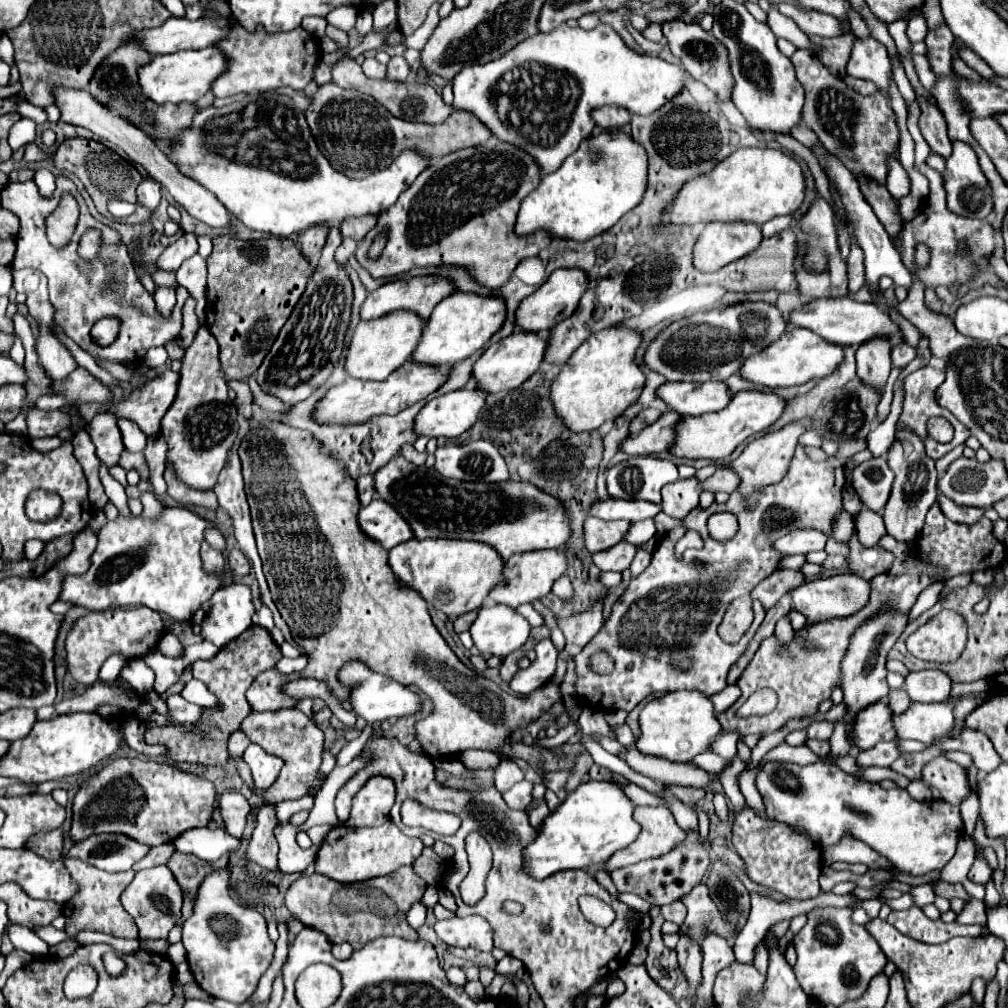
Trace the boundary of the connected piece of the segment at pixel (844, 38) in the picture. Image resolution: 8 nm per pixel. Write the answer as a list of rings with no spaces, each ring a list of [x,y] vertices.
[[[845,33],[841,37],[819,37],[819,35],[809,35],[809,39],[813,43],[819,43],[823,45],[823,53],[819,53],[819,59],[829,67],[831,73],[835,73],[837,77],[845,77],[845,65],[849,61],[849,55],[851,55],[851,49],[853,49],[853,43],[855,43],[855,35],[853,33]]]

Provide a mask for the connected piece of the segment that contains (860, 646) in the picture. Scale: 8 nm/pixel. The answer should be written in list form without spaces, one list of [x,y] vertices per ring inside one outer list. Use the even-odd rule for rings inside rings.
[[[879,611],[879,615],[873,615],[871,619],[865,619],[855,633],[851,635],[847,655],[843,657],[841,663],[841,689],[845,693],[845,703],[849,707],[849,719],[847,719],[847,731],[851,731],[853,717],[857,711],[863,707],[883,699],[889,693],[889,685],[885,681],[887,669],[885,669],[885,659],[889,649],[895,645],[899,635],[905,631],[909,621],[909,613],[899,613],[899,611]]]

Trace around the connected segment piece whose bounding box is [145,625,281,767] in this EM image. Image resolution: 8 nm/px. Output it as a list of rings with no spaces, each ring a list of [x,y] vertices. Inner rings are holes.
[[[253,625],[243,635],[239,635],[239,639],[233,639],[231,643],[227,643],[227,647],[221,649],[215,657],[211,657],[207,661],[191,663],[193,677],[199,677],[207,685],[207,689],[219,699],[219,707],[205,709],[203,717],[195,723],[147,729],[145,743],[167,747],[169,761],[225,767],[229,763],[229,751],[227,751],[229,735],[233,731],[239,731],[243,719],[251,713],[251,705],[247,705],[247,697],[245,697],[247,689],[259,673],[275,667],[275,663],[279,659],[281,659],[279,645],[271,639],[269,631]]]

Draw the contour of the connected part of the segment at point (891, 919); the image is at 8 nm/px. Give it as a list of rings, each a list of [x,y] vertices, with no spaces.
[[[911,907],[907,911],[893,911],[887,917],[887,923],[891,923],[903,935],[911,939],[921,939],[921,943],[929,943],[929,945],[949,941],[955,935],[977,937],[985,933],[985,925],[961,925],[957,921],[945,923],[941,919],[931,921],[929,917],[923,915],[919,907]]]

